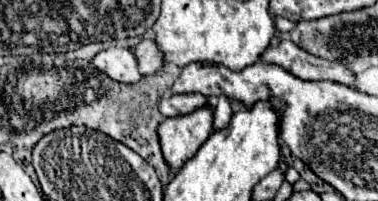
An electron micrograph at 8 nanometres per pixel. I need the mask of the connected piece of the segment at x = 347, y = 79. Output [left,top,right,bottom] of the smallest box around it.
[260,40,356,86]

